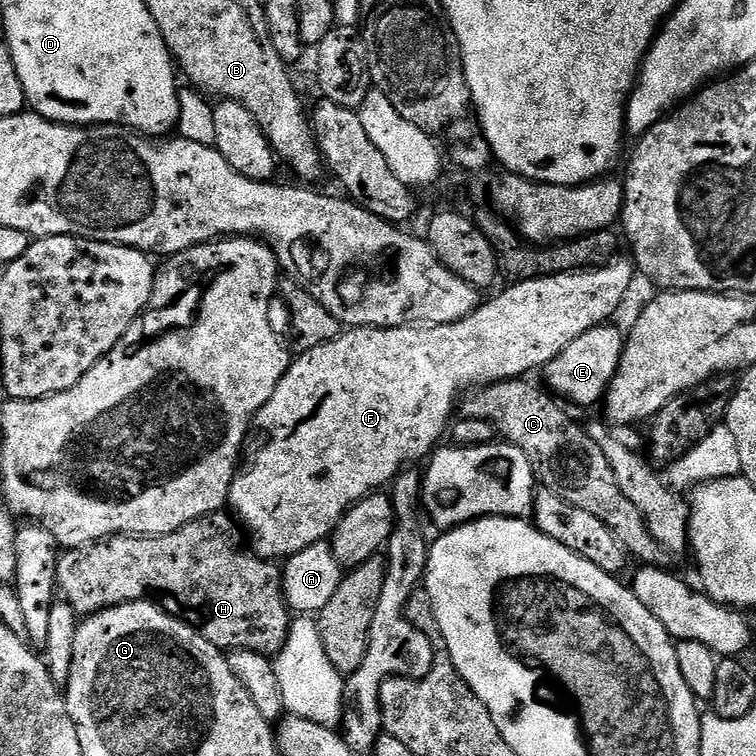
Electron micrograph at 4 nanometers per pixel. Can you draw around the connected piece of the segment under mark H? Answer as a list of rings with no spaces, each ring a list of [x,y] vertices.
[[[221,510],[206,514],[170,534],[109,536],[107,540],[67,549],[57,561],[59,595],[81,617],[135,600],[153,600],[177,620],[191,624],[215,648],[250,650],[269,658],[275,657],[282,650],[294,619],[284,597],[282,568],[279,563],[263,560],[249,550],[245,541],[244,544],[240,541],[240,532],[242,536],[241,525],[227,511]]]

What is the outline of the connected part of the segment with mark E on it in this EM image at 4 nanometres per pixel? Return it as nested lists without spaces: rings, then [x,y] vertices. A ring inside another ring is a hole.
[[[611,326],[595,327],[586,330],[578,338],[574,338],[558,358],[554,358],[543,369],[542,375],[548,379],[547,387],[557,397],[569,396],[576,404],[588,408],[591,404],[599,405],[603,401],[610,382],[616,377],[620,359],[624,353],[626,339],[623,331],[619,332]]]

